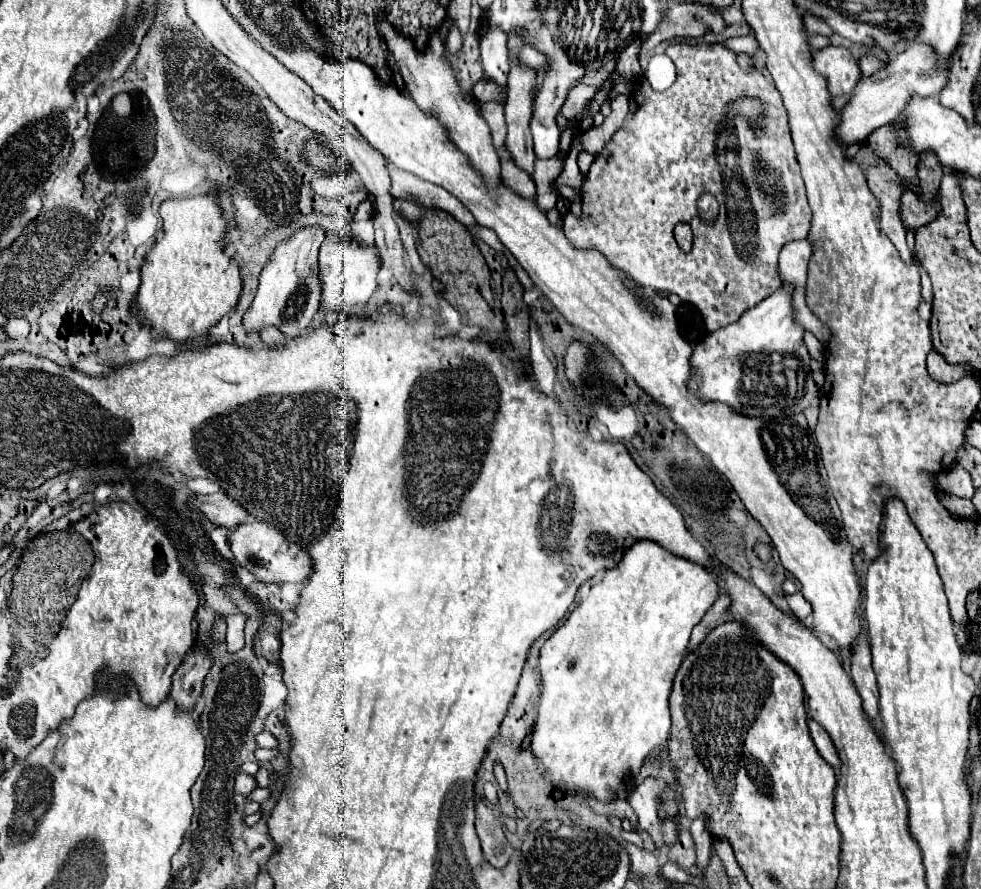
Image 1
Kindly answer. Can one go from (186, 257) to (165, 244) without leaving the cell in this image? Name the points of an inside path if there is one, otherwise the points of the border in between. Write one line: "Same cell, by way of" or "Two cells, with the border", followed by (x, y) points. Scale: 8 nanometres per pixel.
Same cell, by way of (186, 254)

